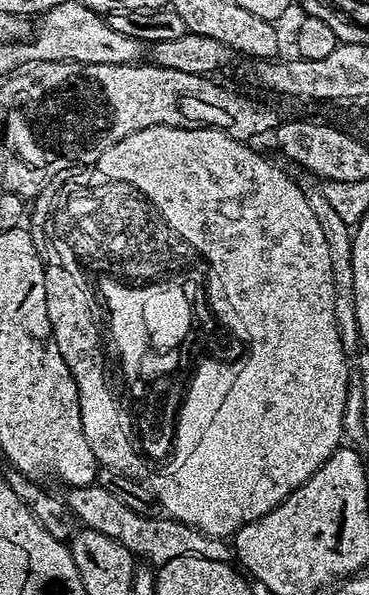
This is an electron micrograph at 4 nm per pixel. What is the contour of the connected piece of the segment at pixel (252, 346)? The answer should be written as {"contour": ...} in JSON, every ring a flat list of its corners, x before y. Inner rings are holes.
{"contour":[[148,127,123,137,123,141,111,145,111,149,107,149,107,153,103,153,95,164,100,172,105,175,115,175,117,178,130,180,129,195,125,195,127,193,125,189,119,189,119,195,117,195,117,191,113,195,113,189,109,191,109,187,103,187,105,189,105,197,109,195,111,201,115,197,115,203,121,205,119,207,121,209,121,217,119,217,117,235,115,235,115,249,109,249,109,253,103,253,101,259,95,259,95,257,91,259,91,257,87,257,87,253,83,257,83,253,81,253,81,259,73,259,67,270,62,269,59,265,45,265,49,329,55,337,55,345,59,345,59,353,63,353,63,361,67,361,67,369,71,369,71,373,77,382,83,433,87,437,87,445,91,445,91,453,97,458,98,464,104,470,114,471,120,475,127,476,129,479,136,478,143,486,149,488,155,494,160,510,168,518,183,521,183,525,191,525,195,530,202,531,205,535,218,537,231,537,243,525,247,525,251,521,271,513,271,509,275,509,291,492,299,489,299,485,303,485,303,481,310,479,321,468,323,461,327,461,327,457,331,457,331,453,335,453,338,447,342,446,344,409,347,405,348,391,351,386,351,379,349,379,349,371,351,375,351,359,346,354,343,341,340,340,337,333,335,285,332,284,331,256,328,253,327,240,323,237,323,232,319,227,318,218,315,217,314,210,308,205,308,199,304,195,303,189,300,188,298,180,293,175,291,177,287,172,280,171,271,160,264,159,259,152,252,151,249,147,252,146,248,142,233,139,229,136,228,131,219,131,215,127],[219,299,225,299,225,314,219,305],[117,413,119,413,119,419,121,419,123,433,127,433,127,435,121,435,121,431,117,431],[161,455,169,455,169,460,166,463,161,463]]}

